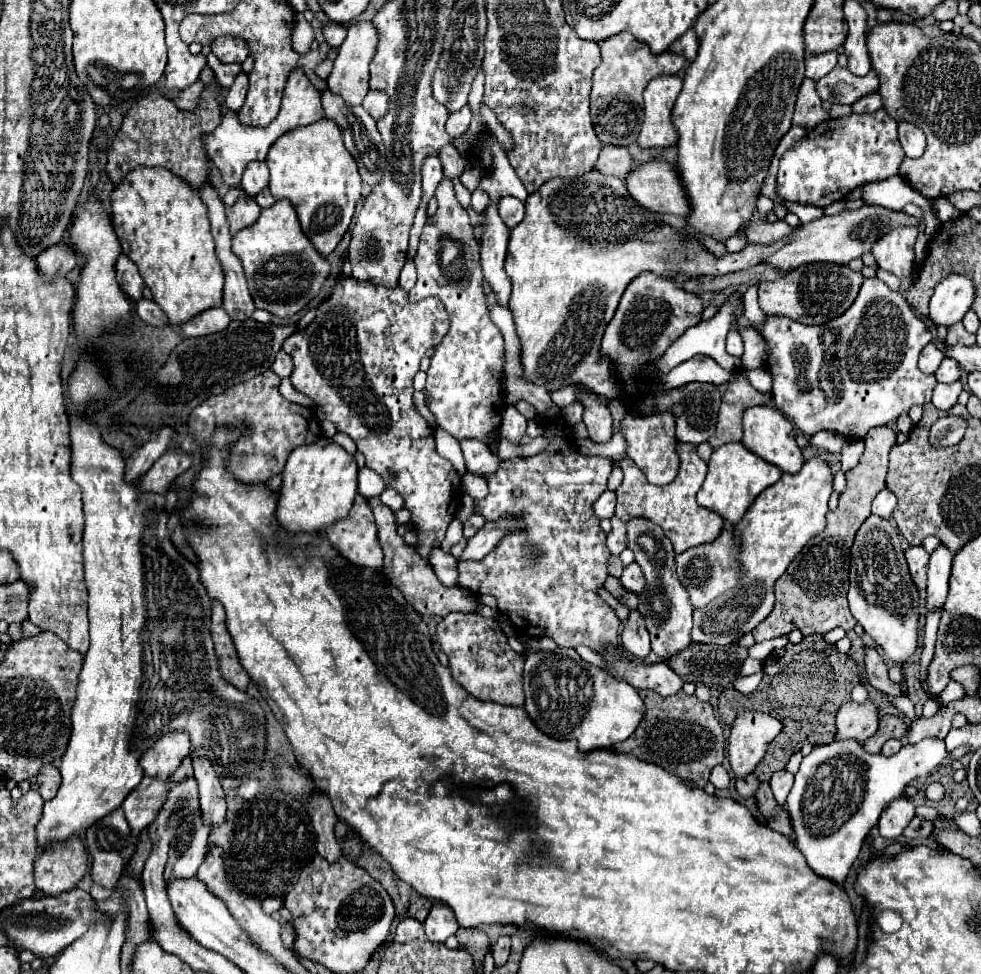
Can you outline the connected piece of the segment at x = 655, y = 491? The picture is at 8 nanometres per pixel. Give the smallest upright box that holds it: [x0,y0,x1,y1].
[615,444,725,554]

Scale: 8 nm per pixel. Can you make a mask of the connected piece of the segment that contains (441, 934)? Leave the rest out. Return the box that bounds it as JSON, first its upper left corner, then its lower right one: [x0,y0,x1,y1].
[423,904,459,942]

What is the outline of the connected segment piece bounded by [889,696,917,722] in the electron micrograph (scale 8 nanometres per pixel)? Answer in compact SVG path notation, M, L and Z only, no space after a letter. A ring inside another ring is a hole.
M889 696L889 702L891 704L895 704L897 706L897 710L907 718L907 720L915 720L917 716L915 716L915 710L913 710L913 702L909 700L909 696L897 696L897 698L893 698L893 696Z

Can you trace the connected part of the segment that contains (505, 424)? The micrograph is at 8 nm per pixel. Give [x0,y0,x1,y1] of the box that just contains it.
[501,406,527,444]

